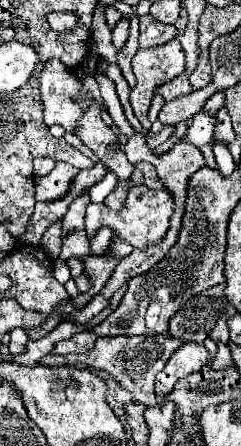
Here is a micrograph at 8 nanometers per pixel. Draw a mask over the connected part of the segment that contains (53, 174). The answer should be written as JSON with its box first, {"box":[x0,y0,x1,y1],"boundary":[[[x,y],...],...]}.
{"box":[35,162,77,200],"boundary":[[[57,162],[57,166],[47,174],[35,180],[35,198],[37,200],[55,200],[63,196],[69,188],[69,182],[77,176],[77,168],[71,164]]]}

